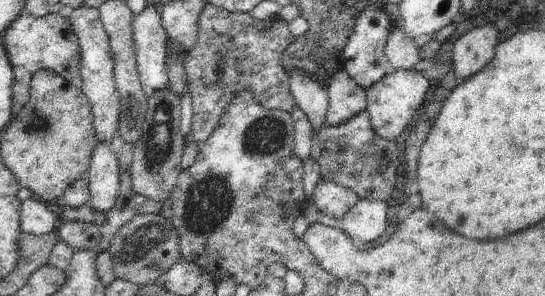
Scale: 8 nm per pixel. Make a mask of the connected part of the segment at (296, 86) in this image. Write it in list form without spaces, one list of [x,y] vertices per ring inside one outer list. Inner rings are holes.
[[[297,70],[289,77],[291,92],[295,97],[297,107],[306,114],[311,130],[316,131],[319,135],[322,126],[326,124],[329,104],[328,89]]]

